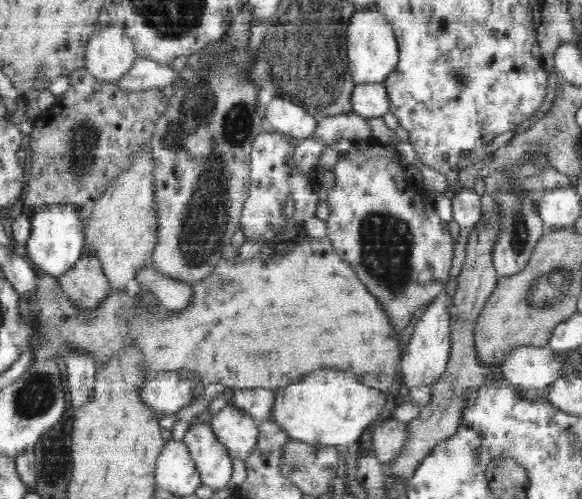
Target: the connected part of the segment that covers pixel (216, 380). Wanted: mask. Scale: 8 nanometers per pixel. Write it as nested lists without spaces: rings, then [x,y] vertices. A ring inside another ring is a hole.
[[[305,237],[292,250],[285,251],[283,254],[274,254],[273,257],[266,260],[262,260],[260,255],[254,256],[250,260],[244,260],[239,257],[239,254],[234,258],[222,258],[219,264],[216,265],[216,268],[206,278],[203,278],[202,281],[192,283],[194,299],[191,306],[182,313],[168,313],[166,310],[164,313],[148,313],[144,309],[136,313],[130,313],[130,311],[126,311],[126,308],[128,306],[134,306],[136,301],[130,299],[130,296],[126,295],[124,290],[111,291],[104,300],[104,304],[100,306],[100,310],[91,311],[90,313],[88,311],[86,313],[80,313],[76,307],[72,306],[72,302],[69,302],[68,298],[66,298],[64,291],[60,289],[57,277],[46,273],[38,275],[36,281],[38,281],[38,289],[36,290],[35,296],[30,301],[21,300],[20,302],[21,314],[22,308],[25,308],[25,324],[31,330],[31,338],[28,346],[33,350],[33,358],[59,358],[60,354],[63,354],[66,358],[72,352],[72,349],[84,349],[85,352],[90,352],[93,355],[93,360],[97,366],[104,366],[104,363],[108,362],[108,359],[112,358],[112,356],[116,356],[124,346],[138,345],[140,349],[144,350],[149,364],[152,364],[151,372],[160,373],[180,370],[182,366],[186,370],[192,371],[192,366],[196,366],[196,370],[204,370],[204,378],[202,378],[202,381],[208,383],[212,390],[222,389],[224,387],[229,387],[232,390],[254,387],[277,389],[300,381],[312,372],[312,370],[318,370],[320,366],[333,368],[333,370],[352,371],[353,374],[360,378],[360,381],[364,382],[364,385],[381,391],[386,391],[397,376],[397,364],[400,363],[401,358],[400,336],[392,328],[392,320],[389,319],[389,314],[386,314],[386,310],[380,306],[380,302],[366,290],[366,286],[358,280],[358,276],[356,276],[356,271],[352,268],[352,265],[348,261],[344,261],[344,258],[340,258],[339,254],[335,252],[334,247],[332,247],[332,243],[326,237]],[[34,326],[41,326],[41,332],[38,337],[34,333],[34,330],[36,330]]]

